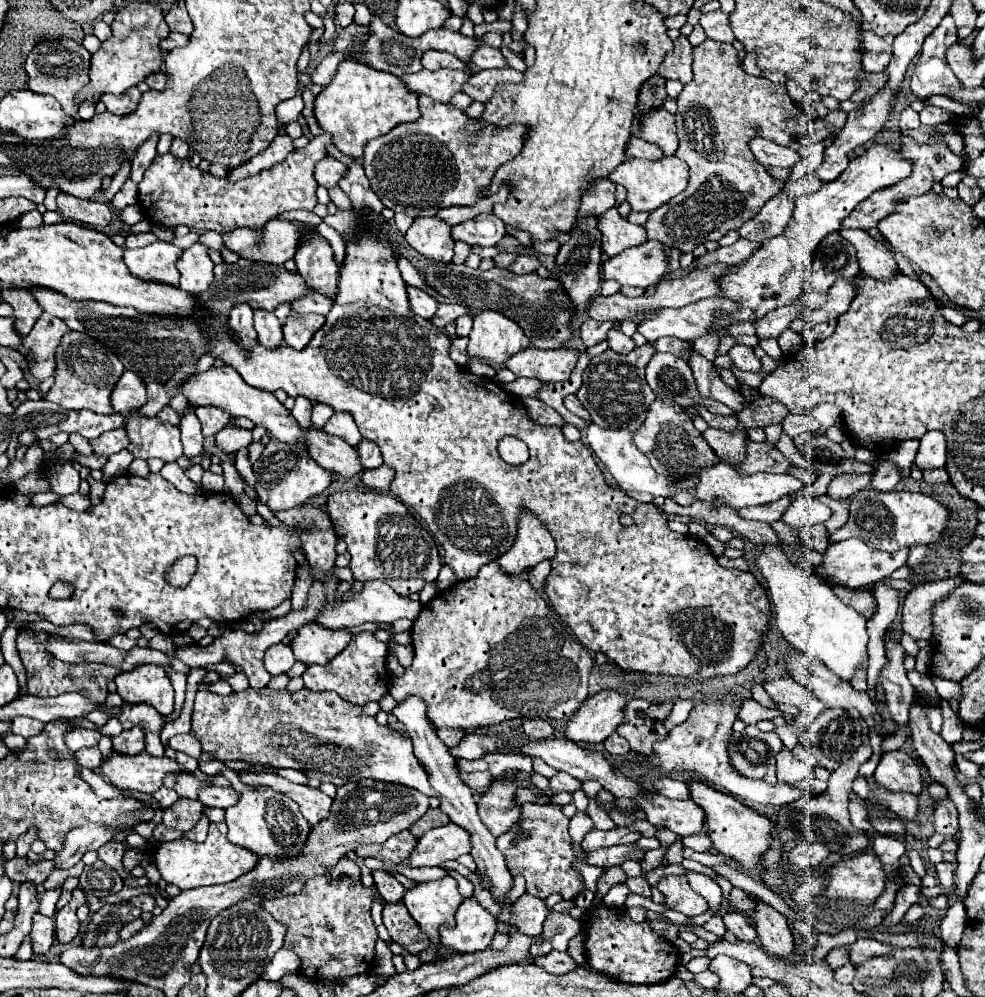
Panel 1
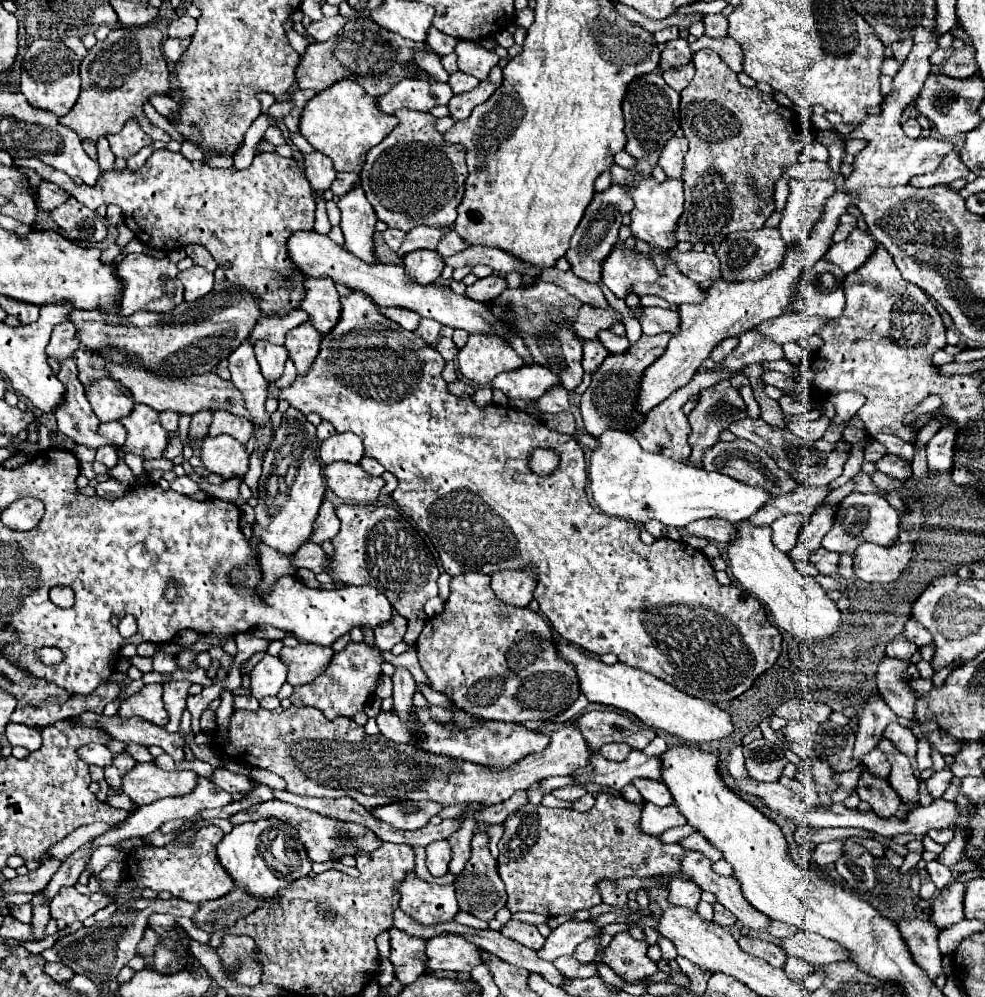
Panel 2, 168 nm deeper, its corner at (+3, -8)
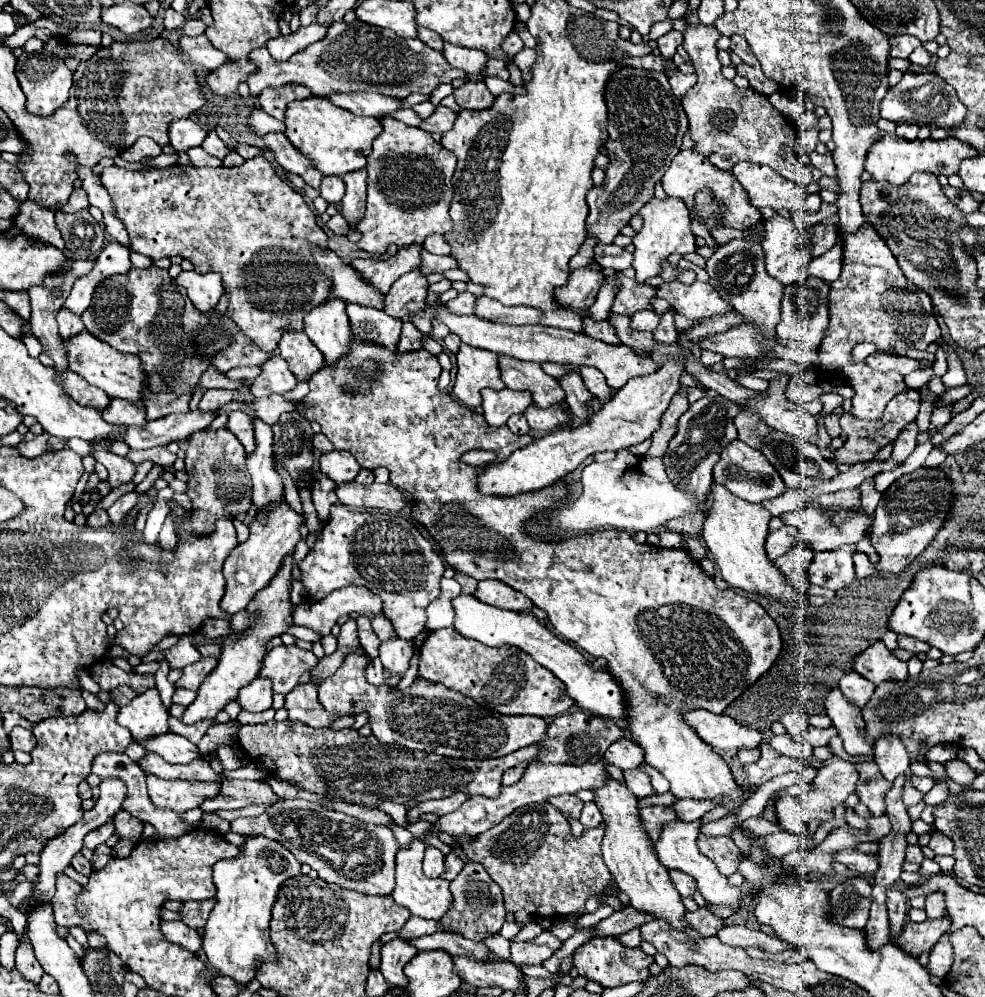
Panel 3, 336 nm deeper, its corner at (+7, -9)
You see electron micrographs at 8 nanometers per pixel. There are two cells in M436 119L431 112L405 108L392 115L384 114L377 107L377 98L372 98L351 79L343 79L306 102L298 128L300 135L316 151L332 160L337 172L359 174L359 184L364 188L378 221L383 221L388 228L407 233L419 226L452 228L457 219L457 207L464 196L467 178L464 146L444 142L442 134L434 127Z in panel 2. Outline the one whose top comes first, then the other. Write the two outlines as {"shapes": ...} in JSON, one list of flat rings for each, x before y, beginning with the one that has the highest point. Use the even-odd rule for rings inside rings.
{"shapes":[[[343,79,306,102,298,128,300,135,316,151,332,160,337,172,360,174,368,150,381,143,397,124,394,114,384,114,378,109,377,98,372,98,351,79]],[[402,108,395,111,394,115,398,118,396,128,394,128,394,130,392,130,392,132,390,132,390,134,388,134,388,136,381,141,381,143,375,147,371,147,370,150,368,150,364,166,359,174,359,184,361,184,364,188,365,195,370,202,370,205,372,205,374,213,376,213,377,220,383,221,386,225,388,225,388,228,400,229,400,231,405,231,406,233,407,231,419,226,437,227,437,229,452,228,457,219,457,207,460,205,465,192,467,163,464,146,444,142,442,134,440,134,439,131,436,131,434,127,437,117,432,116,431,112,413,111]]]}

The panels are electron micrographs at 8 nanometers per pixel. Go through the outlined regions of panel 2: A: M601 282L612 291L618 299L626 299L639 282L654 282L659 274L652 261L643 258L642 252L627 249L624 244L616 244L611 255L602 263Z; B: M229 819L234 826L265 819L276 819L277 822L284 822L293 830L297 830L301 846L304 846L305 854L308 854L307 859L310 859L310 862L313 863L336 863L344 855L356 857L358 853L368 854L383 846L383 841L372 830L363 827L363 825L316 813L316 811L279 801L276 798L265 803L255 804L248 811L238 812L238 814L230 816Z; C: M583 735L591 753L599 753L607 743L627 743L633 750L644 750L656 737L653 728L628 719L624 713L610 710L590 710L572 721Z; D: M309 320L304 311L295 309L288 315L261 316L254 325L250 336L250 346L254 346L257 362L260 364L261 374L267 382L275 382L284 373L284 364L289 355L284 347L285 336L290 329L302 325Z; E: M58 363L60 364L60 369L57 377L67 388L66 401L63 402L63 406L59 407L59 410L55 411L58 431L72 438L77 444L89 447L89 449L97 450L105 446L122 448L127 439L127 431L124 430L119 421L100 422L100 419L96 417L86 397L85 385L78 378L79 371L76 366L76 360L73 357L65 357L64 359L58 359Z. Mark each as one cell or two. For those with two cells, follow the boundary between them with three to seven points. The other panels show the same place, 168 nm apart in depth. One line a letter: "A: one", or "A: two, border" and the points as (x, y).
A: one
B: one
C: one
D: two, border (254, 346), (261, 340), (282, 346)
E: two, border (101, 422), (98, 425), (98, 433), (111, 440), (118, 447)

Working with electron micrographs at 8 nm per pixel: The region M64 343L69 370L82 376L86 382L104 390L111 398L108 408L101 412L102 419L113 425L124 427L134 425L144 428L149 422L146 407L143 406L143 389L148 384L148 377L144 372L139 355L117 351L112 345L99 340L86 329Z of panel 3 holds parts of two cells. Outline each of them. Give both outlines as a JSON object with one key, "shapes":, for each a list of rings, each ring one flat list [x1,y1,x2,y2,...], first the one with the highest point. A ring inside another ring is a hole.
{"shapes":[[[86,329,64,343,69,370,82,376,86,382,104,390,111,399,120,398,130,404,144,405,143,389,148,384,148,377,139,355,117,351,112,345,99,340]],[[113,398,110,400,108,408,101,412,102,419,109,424,134,425,144,428,147,425,146,407,140,404,130,404,128,401]]]}

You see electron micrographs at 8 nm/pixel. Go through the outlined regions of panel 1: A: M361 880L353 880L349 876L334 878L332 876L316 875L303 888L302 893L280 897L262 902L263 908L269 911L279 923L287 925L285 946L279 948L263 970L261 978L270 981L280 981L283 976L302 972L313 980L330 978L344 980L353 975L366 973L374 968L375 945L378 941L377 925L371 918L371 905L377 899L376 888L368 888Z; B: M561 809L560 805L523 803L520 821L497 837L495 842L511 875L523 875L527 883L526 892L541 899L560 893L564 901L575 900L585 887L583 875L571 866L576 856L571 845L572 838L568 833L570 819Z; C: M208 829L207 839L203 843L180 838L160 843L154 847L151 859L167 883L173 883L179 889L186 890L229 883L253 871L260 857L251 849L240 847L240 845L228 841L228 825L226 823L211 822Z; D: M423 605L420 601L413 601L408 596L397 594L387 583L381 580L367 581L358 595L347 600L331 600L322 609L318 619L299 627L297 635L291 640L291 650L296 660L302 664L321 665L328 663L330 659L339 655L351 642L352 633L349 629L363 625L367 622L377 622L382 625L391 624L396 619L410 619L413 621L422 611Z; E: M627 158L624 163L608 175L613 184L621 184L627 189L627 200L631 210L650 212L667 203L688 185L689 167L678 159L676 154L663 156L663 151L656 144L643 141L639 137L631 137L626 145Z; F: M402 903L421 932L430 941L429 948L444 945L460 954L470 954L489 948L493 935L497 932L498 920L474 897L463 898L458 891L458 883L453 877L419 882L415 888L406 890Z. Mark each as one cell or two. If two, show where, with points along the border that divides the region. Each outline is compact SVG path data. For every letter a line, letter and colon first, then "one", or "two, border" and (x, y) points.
A: two, border (285, 945), (289, 945), (298, 956), (300, 961), (298, 971)
B: one
C: one
D: two, border (315, 622), (330, 628), (344, 627), (348, 629)
E: two, border (662, 156), (653, 159), (627, 157)
F: two, border (464, 898), (456, 911), (454, 925), (443, 925), (439, 930), (442, 944)

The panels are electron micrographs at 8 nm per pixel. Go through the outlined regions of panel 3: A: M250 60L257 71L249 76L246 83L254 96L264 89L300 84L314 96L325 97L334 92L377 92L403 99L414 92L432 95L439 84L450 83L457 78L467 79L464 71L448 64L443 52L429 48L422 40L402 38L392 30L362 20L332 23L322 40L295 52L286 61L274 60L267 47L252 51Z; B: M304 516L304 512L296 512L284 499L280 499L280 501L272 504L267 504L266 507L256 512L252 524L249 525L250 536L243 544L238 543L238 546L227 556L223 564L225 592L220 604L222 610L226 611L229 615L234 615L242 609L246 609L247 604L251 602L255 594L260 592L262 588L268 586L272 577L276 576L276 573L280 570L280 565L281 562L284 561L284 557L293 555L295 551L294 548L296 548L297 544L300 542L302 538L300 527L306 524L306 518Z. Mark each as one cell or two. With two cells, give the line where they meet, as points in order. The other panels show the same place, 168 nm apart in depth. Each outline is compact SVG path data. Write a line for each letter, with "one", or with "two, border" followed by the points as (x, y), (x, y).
A: one
B: one

